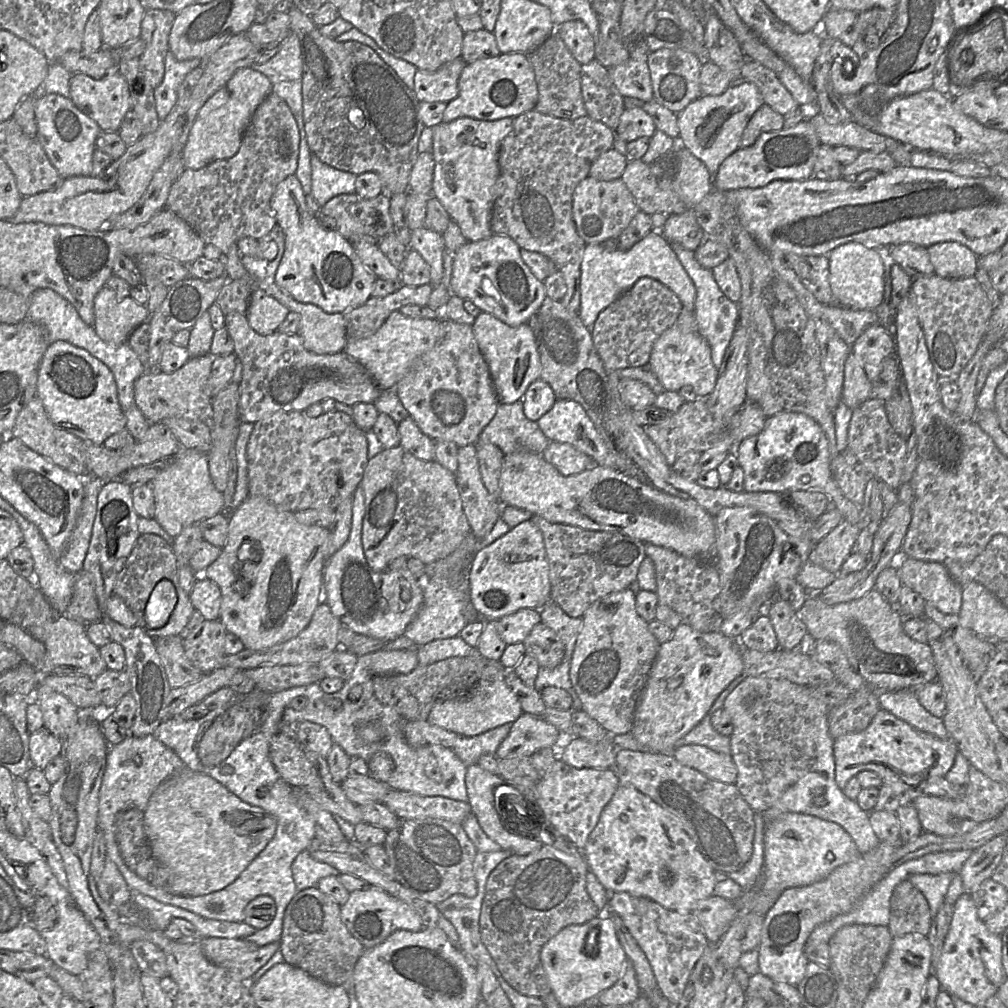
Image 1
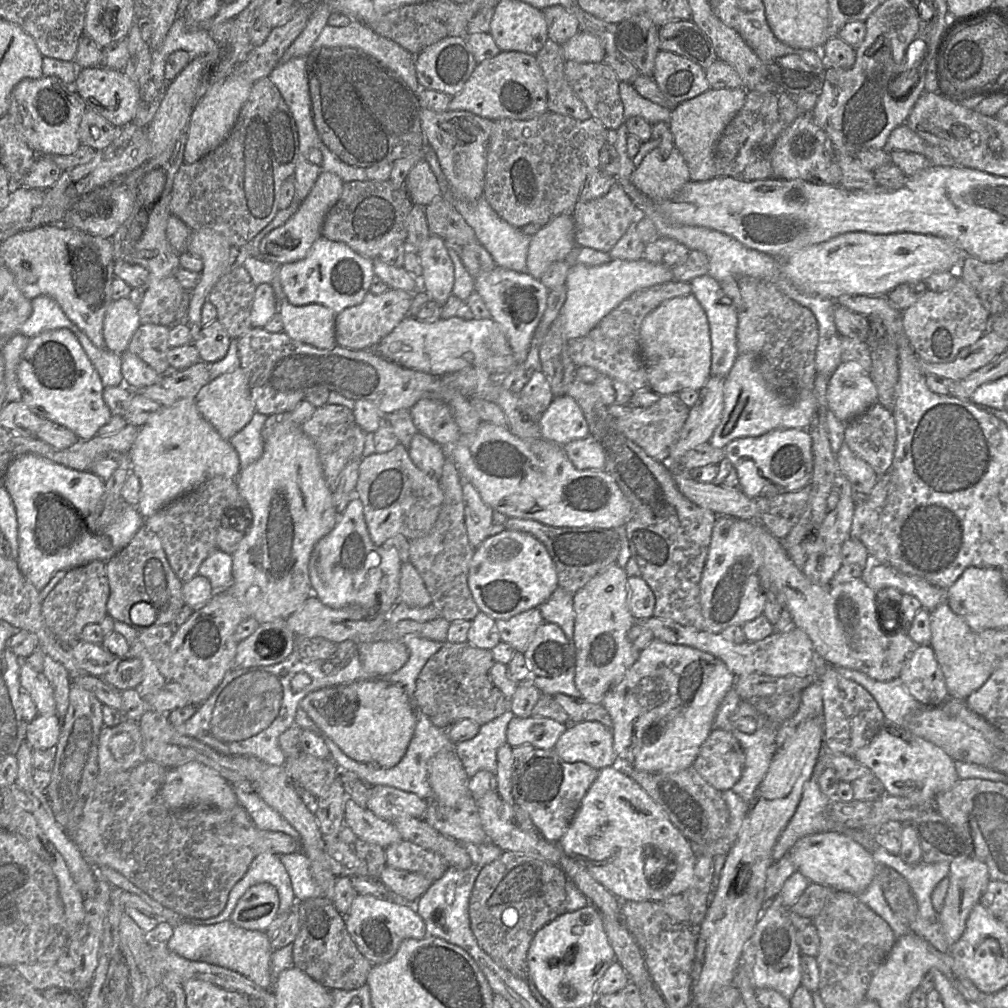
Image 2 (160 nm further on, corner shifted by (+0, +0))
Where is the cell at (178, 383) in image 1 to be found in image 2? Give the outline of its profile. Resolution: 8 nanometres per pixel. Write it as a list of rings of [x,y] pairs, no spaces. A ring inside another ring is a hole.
[[[126,350],[121,356],[123,384],[128,388],[137,391],[144,387],[151,386],[161,379],[162,375],[158,374],[137,355]]]

